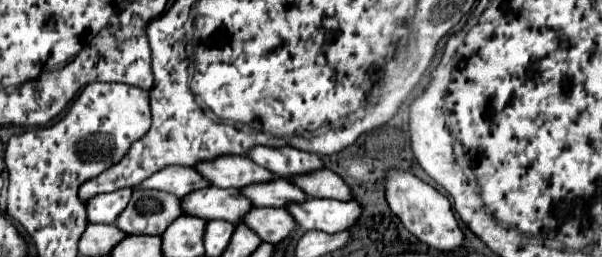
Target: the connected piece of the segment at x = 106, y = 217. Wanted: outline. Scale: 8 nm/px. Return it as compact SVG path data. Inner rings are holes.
M122 189L86 201L90 223L114 223L118 215L126 209L130 197L132 197L132 189Z

